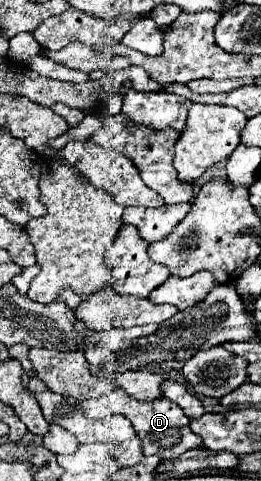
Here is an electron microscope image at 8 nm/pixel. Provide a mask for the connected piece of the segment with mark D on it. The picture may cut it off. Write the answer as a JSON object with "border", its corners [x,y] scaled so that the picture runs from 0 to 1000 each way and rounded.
{"border":[[[433,807],[410,819],[379,823],[379,827],[341,827],[310,836],[318,857],[333,869],[349,873],[387,873],[387,852],[418,852],[418,861],[464,861],[479,869],[494,869],[510,877],[510,890],[525,898],[525,906],[548,919],[548,940],[556,948],[609,948],[625,952],[678,952],[686,944],[770,927],[762,906],[732,898],[724,881],[693,886],[693,852],[670,836],[655,832],[609,832],[609,836],[533,836],[517,827],[502,827],[494,819],[479,819],[479,811]]]}

